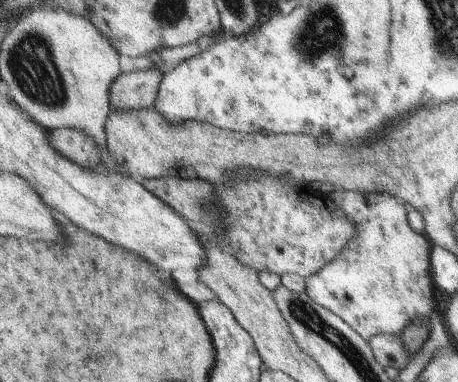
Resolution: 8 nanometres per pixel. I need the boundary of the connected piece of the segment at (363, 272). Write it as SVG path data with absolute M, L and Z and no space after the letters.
M335 189L327 194L341 213L355 226L355 234L347 241L346 248L318 273L305 279L305 292L312 301L341 317L367 342L378 334L400 334L412 322L424 323L436 308L432 291L430 256L432 245L423 231L408 224L409 208L393 195L380 192L362 193Z

